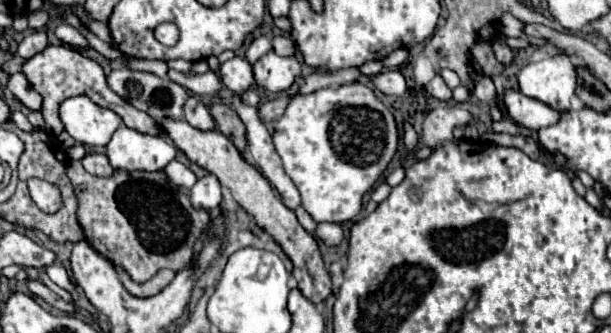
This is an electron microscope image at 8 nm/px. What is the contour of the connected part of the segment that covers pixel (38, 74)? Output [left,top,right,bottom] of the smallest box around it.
[24,45,164,135]

